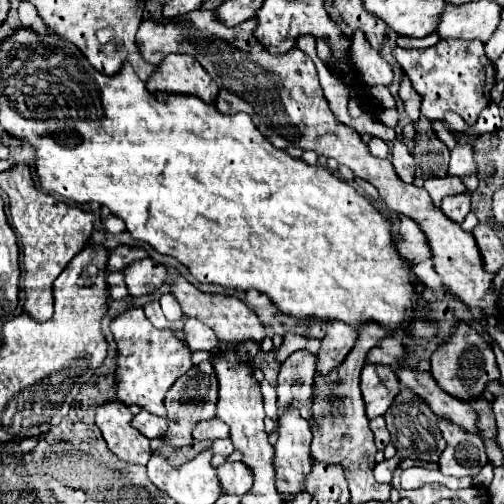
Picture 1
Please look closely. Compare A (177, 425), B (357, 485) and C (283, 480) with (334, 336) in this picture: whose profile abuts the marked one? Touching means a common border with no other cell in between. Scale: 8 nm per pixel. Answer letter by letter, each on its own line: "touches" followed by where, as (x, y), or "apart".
A: apart
B: touches (346, 355)
C: apart

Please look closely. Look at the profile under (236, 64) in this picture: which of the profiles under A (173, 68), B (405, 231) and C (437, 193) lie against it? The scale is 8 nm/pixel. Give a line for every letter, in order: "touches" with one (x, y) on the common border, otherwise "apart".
A: touches (200, 64)
B: touches (420, 230)
C: touches (430, 198)

